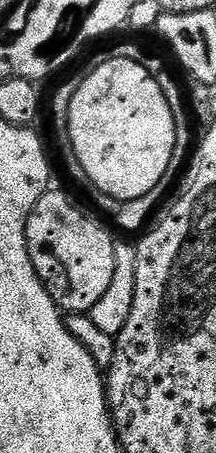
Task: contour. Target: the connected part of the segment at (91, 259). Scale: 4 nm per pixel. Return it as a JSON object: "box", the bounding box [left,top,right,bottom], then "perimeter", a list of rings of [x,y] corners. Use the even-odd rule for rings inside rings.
{"box":[27,189,116,314],"perimeter":[[[48,189],[47,193],[41,196],[41,200],[37,200],[37,204],[33,208],[33,212],[27,217],[27,251],[33,260],[33,268],[37,272],[37,276],[43,282],[43,287],[49,292],[49,296],[54,300],[60,311],[67,314],[86,314],[92,308],[93,304],[97,304],[97,300],[101,300],[101,296],[105,296],[105,291],[109,289],[109,284],[113,280],[113,264],[115,263],[116,239],[111,239],[111,234],[99,222],[94,222],[81,207],[75,206],[75,202],[63,190]]]}

